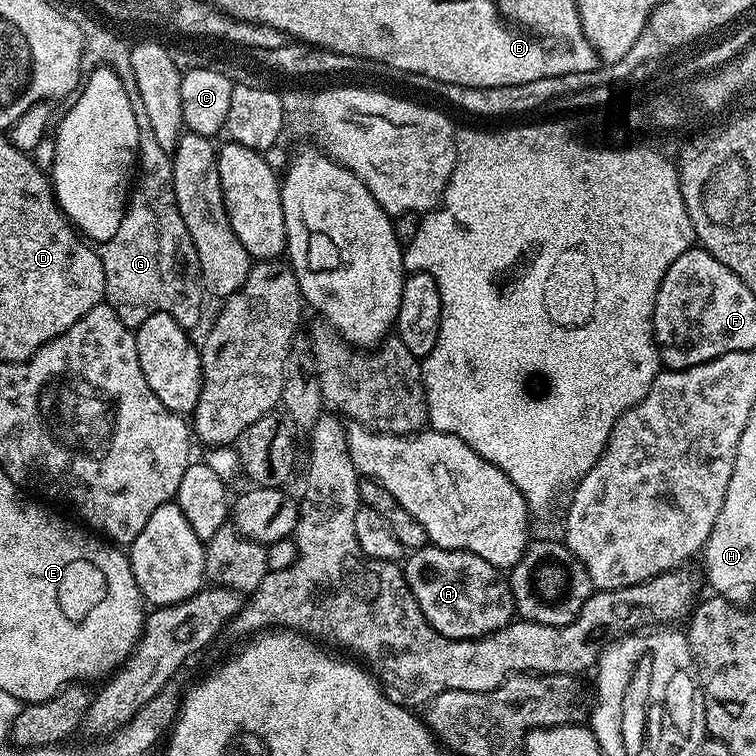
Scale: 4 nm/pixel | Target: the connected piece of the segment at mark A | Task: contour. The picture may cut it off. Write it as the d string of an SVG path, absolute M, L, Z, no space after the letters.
M429 546L415 549L403 561L404 577L430 626L451 640L477 640L479 636L491 636L493 632L502 630L513 623L517 615L516 603L512 597L512 585L502 577L501 569L490 562L478 558L478 554L470 554L462 550L437 548Z

